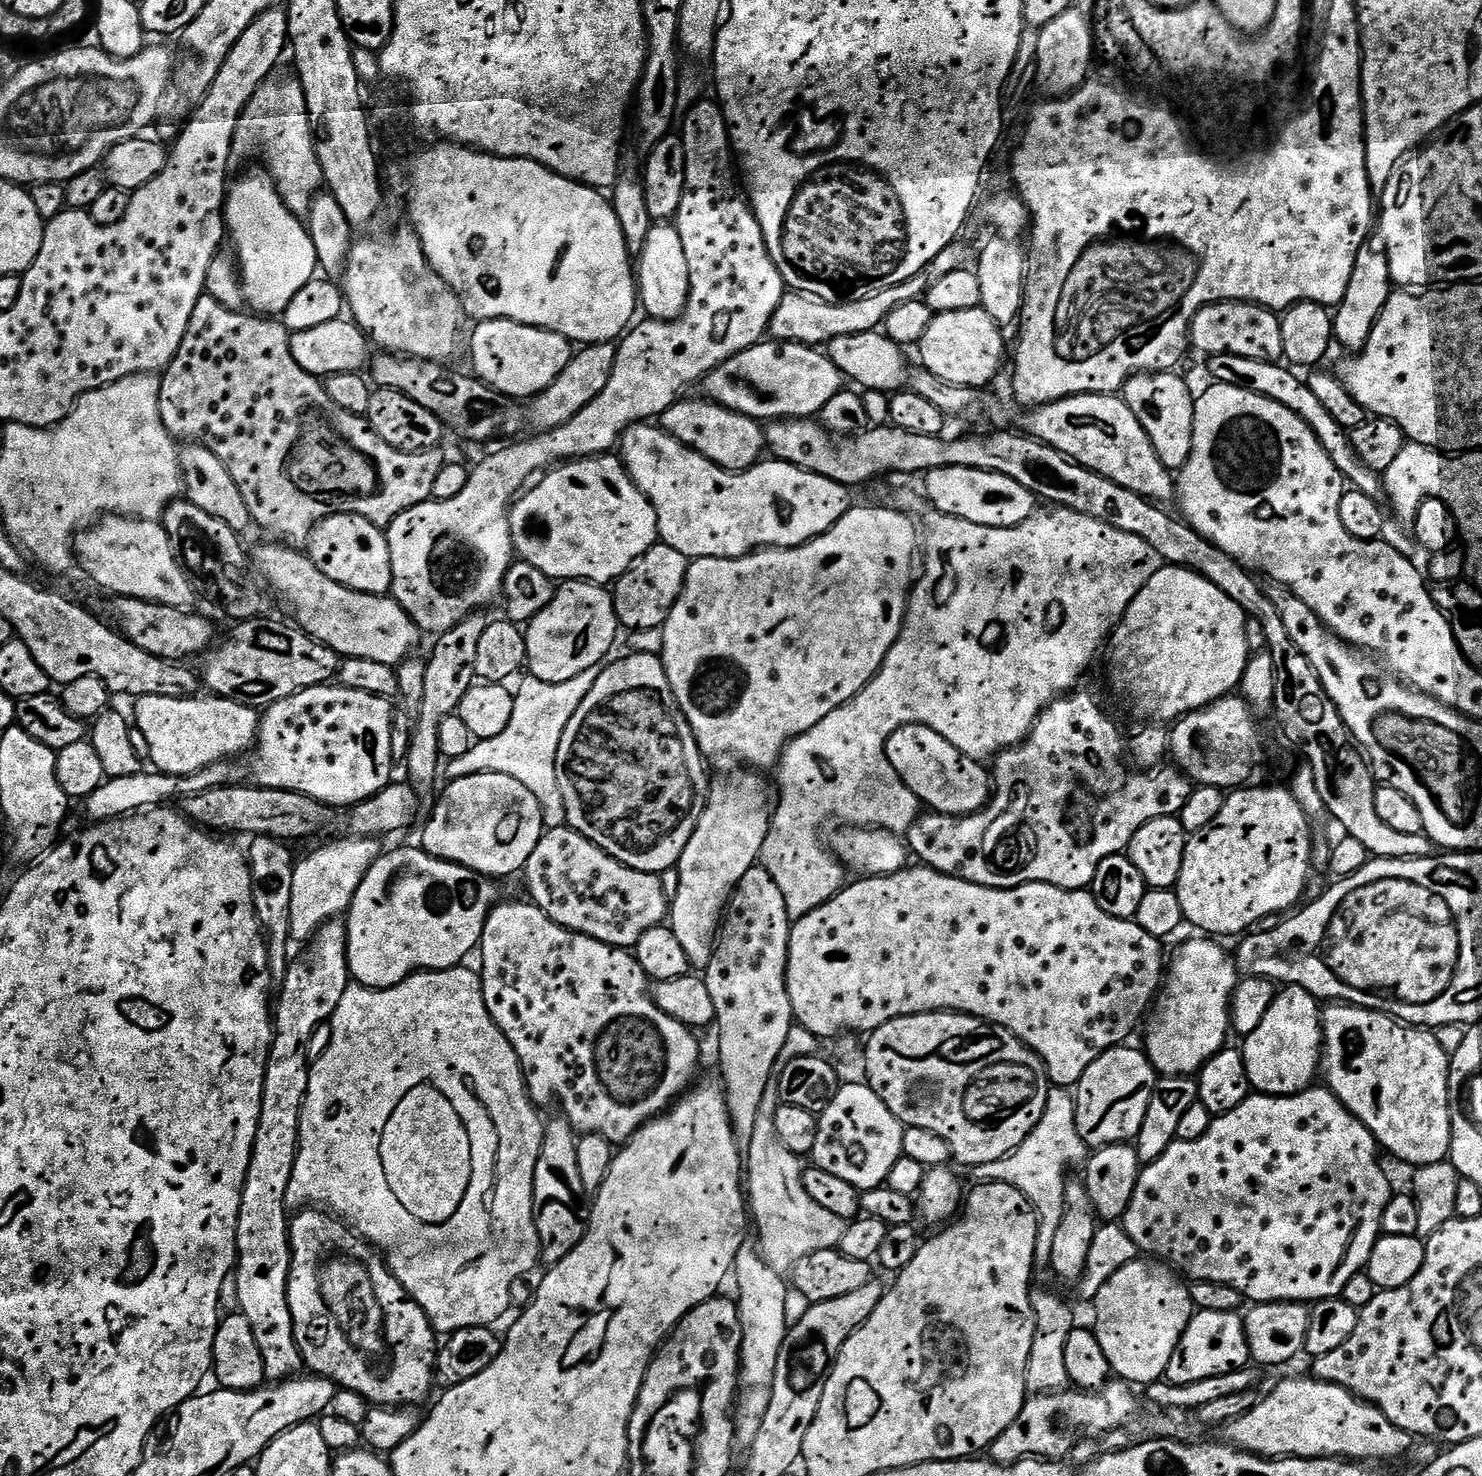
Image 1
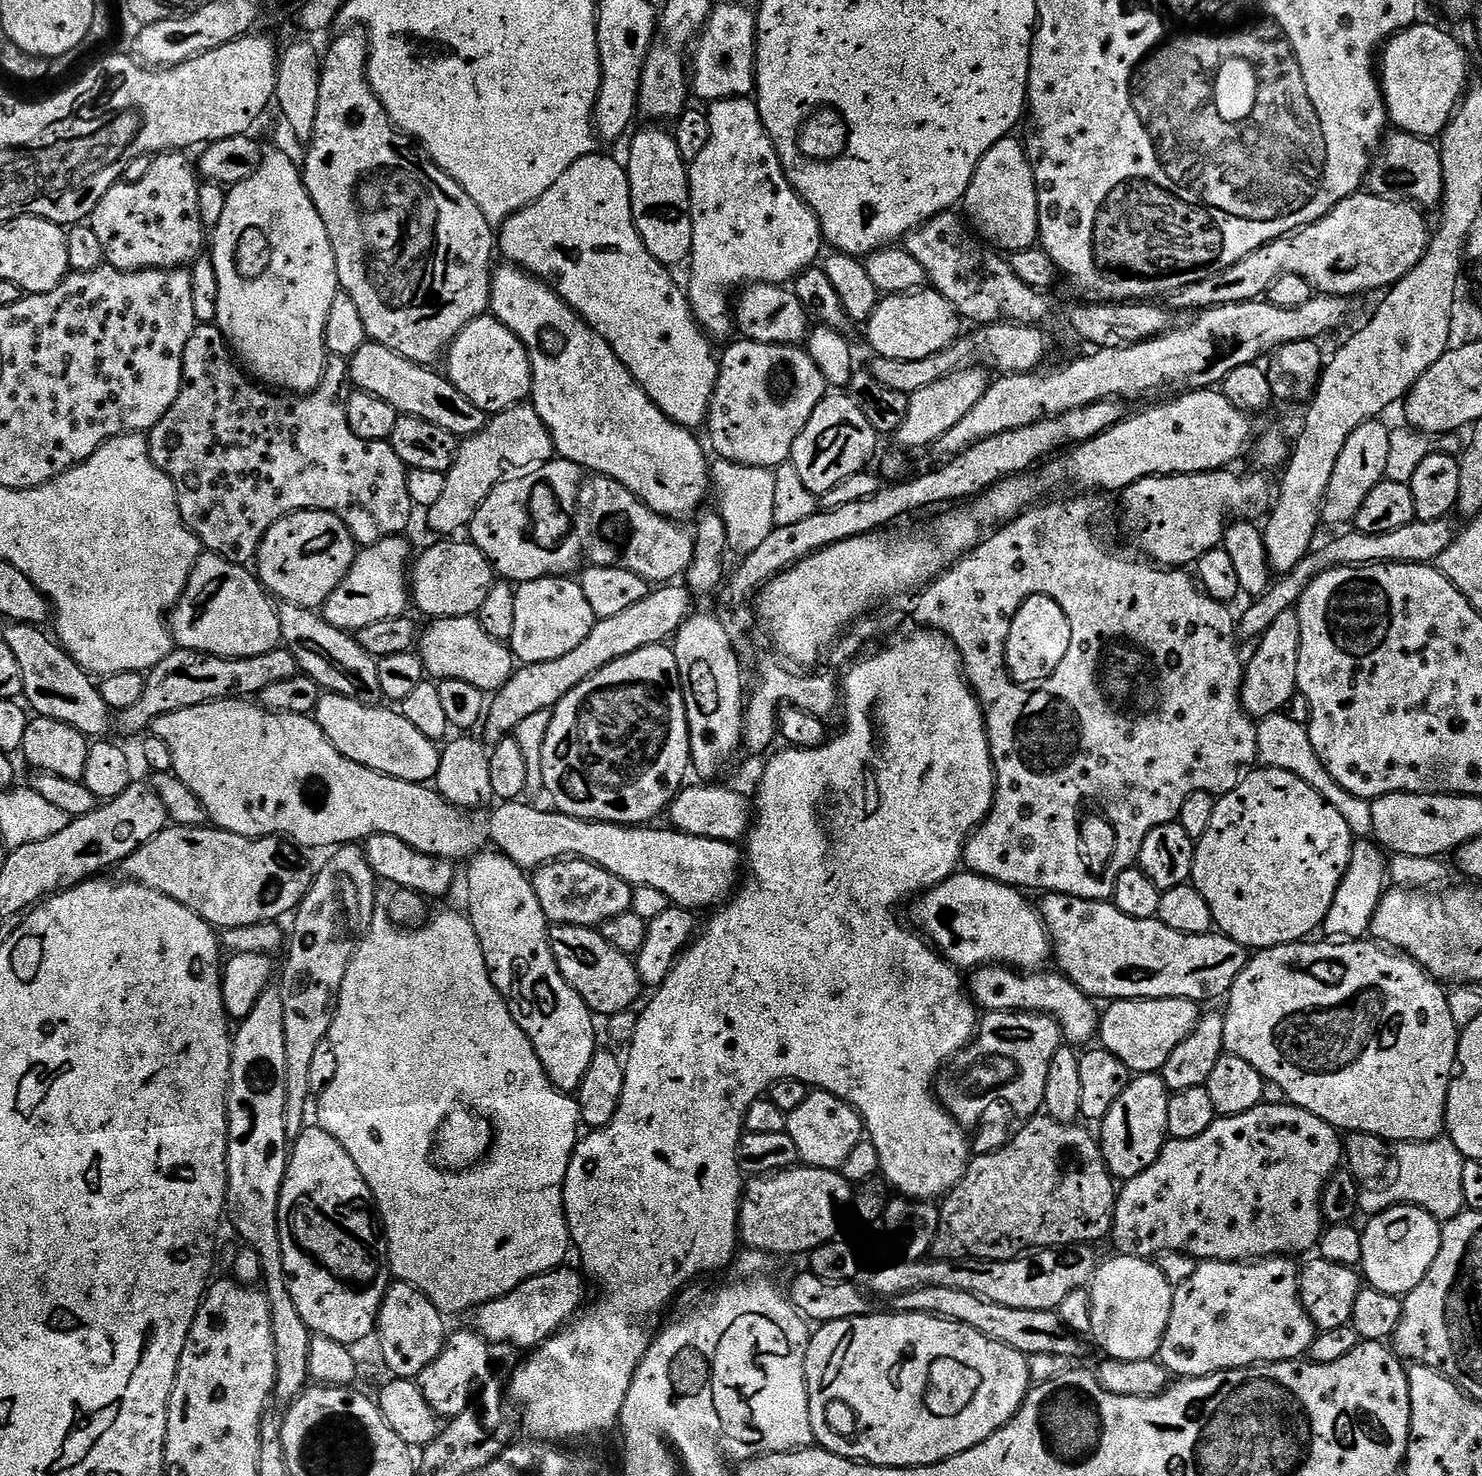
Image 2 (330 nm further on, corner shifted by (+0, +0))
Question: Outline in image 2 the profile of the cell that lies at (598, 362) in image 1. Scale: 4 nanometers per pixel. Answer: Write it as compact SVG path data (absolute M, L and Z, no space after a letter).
M531 403L516 404L513 408L508 408L504 412L495 413L485 423L484 428L478 434L467 437L461 443L458 450L458 458L454 466L446 474L446 486L442 489L442 495L434 506L426 509L428 524L437 532L437 537L452 538L455 532L460 532L469 527L474 518L474 514L486 502L486 498L495 490L504 480L513 480L514 478L526 478L526 474L534 474L543 464L553 459L554 449L552 446L552 435L548 433L548 427L538 418L536 409Z

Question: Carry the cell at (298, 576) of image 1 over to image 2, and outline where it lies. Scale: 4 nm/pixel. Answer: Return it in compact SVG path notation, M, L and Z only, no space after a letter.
M441 616L423 629L418 655L424 671L433 681L461 680L478 686L486 694L499 692L514 671L514 657L507 643L490 638L476 616Z

